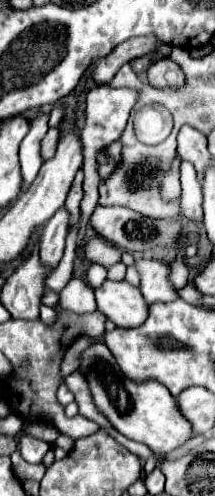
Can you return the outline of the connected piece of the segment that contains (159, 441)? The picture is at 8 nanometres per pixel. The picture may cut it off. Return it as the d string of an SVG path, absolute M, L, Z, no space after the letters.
M95 342L91 348L87 348L83 352L79 370L89 380L97 408L111 420L111 424L117 428L117 432L121 432L125 438L141 442L141 444L149 446L153 452L167 456L173 450L177 450L179 446L183 446L189 438L195 436L189 420L181 414L181 410L177 406L177 398L171 396L169 390L155 380L149 380L143 384L135 384L135 382L127 380L121 374L113 354L109 352L109 348L103 342Z

